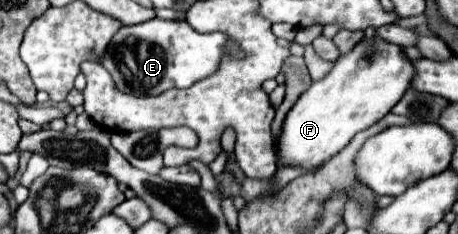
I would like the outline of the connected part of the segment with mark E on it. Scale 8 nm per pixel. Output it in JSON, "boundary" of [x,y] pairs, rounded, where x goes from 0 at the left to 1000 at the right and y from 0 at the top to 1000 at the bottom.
{"boundary":[[[323,85],[297,111],[266,111],[240,179],[223,282],[245,316],[253,368],[284,402],[354,402],[371,376],[410,376],[463,325],[480,265],[502,239],[533,256],[533,214],[489,137],[437,145],[410,94],[389,85]]]}

